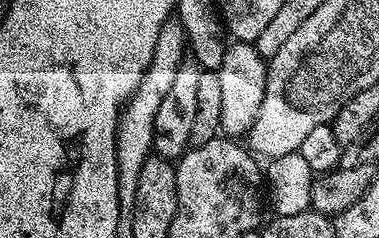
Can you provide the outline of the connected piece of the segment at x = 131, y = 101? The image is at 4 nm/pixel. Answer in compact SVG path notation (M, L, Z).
M170 17L159 33L159 41L155 41L155 57L151 57L149 70L141 76L141 83L129 95L117 120L117 176L119 177L119 201L122 216L133 214L133 197L139 169L143 169L143 161L153 151L153 129L155 112L163 97L175 81L175 73L179 73L182 63L187 59L187 44L183 25L175 17Z

